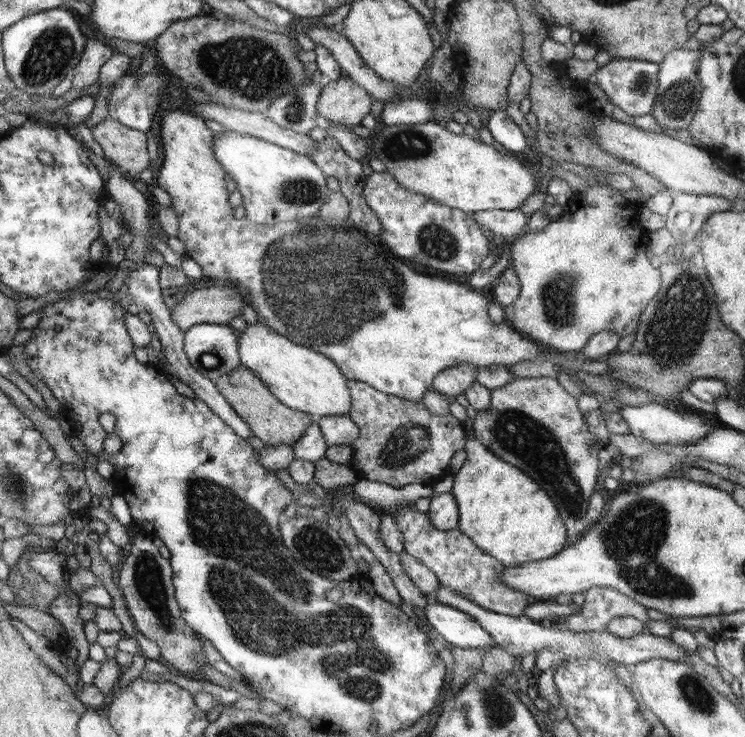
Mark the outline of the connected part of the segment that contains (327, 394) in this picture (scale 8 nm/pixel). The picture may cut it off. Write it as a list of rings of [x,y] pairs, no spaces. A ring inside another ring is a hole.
[[[263,322],[248,325],[246,330],[238,333],[238,354],[241,366],[248,368],[263,379],[271,394],[285,406],[291,407],[292,410],[306,412],[315,418],[342,416],[351,412],[352,398],[350,387],[347,385],[349,379],[343,374],[340,367],[332,362],[332,359],[320,354],[319,351],[311,350],[310,347],[294,343]]]

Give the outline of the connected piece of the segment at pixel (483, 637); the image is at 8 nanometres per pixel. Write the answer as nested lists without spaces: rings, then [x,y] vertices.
[[[443,603],[428,604],[424,618],[453,646],[482,648],[493,638],[471,616]]]

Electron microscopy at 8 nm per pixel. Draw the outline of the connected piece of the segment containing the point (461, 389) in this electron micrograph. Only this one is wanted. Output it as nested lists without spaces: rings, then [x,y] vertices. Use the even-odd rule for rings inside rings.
[[[459,365],[444,370],[432,381],[432,391],[446,396],[457,397],[464,394],[474,384],[476,374],[476,367],[471,365]]]

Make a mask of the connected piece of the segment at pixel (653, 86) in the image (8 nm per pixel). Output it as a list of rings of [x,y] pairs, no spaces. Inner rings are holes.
[[[612,58],[612,60],[595,71],[592,80],[607,94],[612,104],[621,108],[630,116],[652,114],[658,97],[659,63],[634,58]]]

